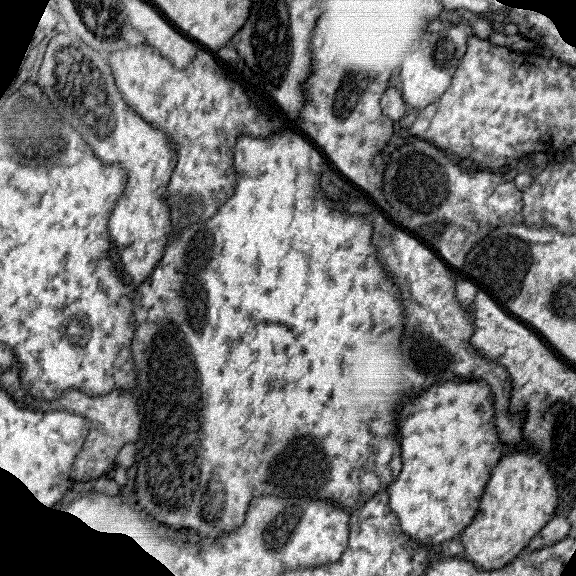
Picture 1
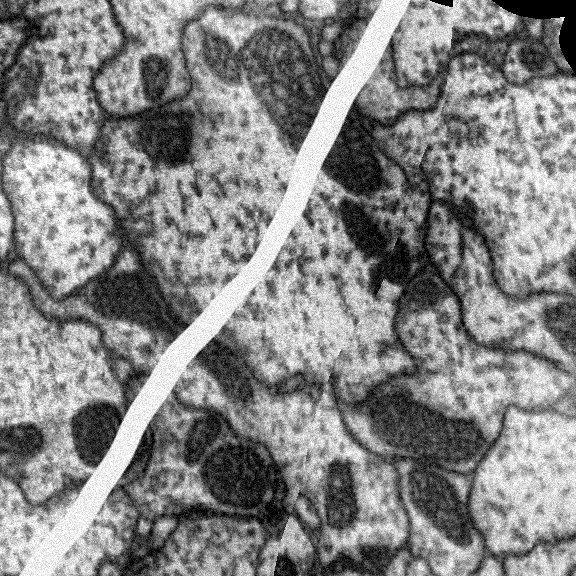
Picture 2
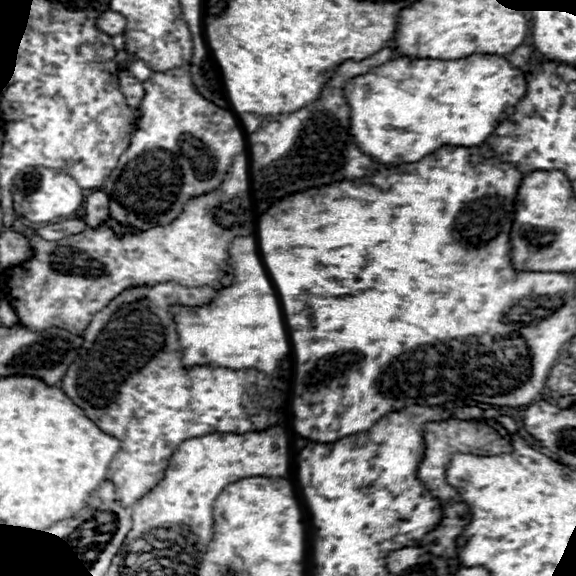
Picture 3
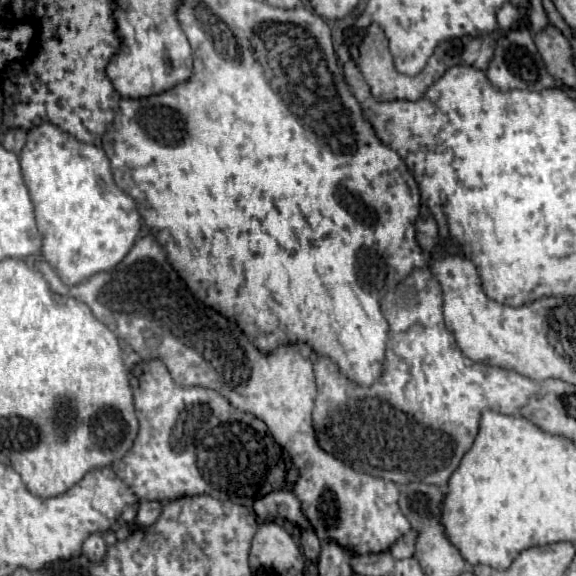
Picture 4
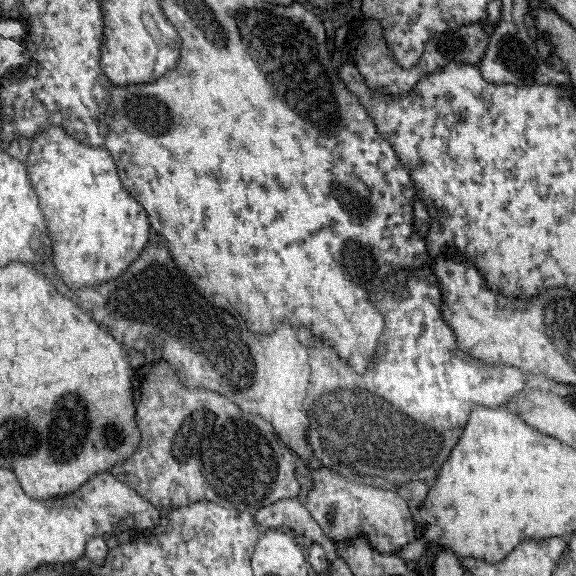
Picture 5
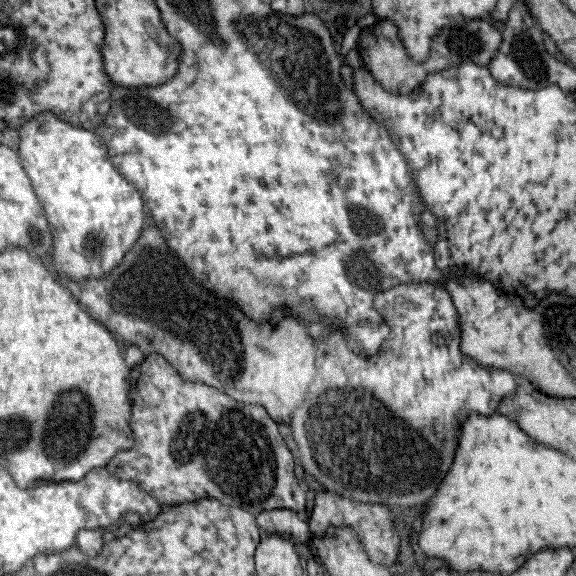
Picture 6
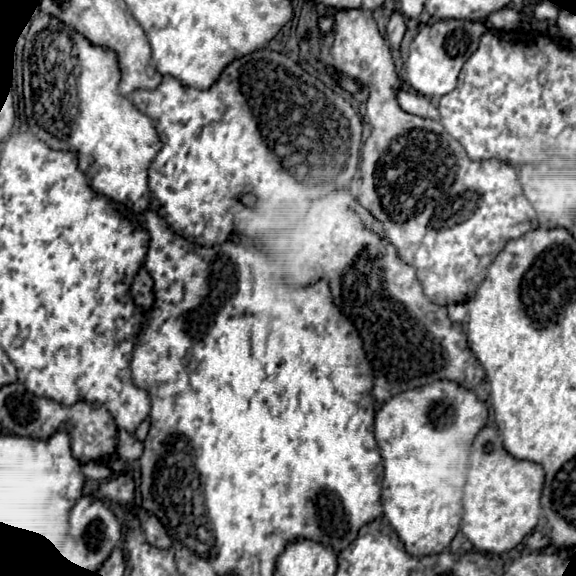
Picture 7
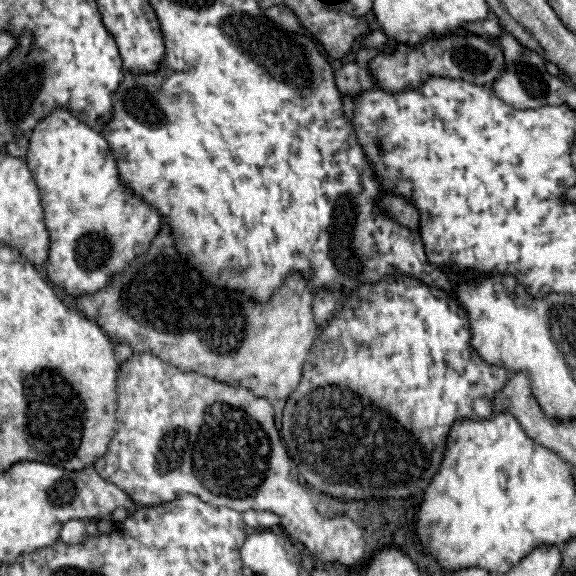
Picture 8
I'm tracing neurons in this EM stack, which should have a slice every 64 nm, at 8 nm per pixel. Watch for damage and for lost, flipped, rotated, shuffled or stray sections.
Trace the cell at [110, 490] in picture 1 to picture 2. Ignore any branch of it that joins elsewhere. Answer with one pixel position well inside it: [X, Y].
[333, 32]

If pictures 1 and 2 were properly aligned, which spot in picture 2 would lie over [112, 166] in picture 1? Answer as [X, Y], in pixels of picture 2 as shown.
[519, 287]

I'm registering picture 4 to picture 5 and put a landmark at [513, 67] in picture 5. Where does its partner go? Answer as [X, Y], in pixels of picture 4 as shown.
[519, 74]

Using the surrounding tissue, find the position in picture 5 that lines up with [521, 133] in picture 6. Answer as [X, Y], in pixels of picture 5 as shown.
[510, 130]

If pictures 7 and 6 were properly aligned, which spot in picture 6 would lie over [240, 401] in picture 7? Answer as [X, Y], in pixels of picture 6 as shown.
[280, 167]

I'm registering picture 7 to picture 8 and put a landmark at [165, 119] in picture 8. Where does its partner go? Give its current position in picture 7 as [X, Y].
[320, 499]

